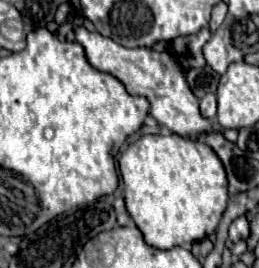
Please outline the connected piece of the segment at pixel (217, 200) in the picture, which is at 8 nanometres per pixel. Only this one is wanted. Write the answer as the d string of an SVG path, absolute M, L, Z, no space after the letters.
M144 135L122 153L118 167L124 181L126 209L148 245L156 249L188 247L216 231L228 205L228 181L222 161L204 141L188 141L186 137L176 135Z

